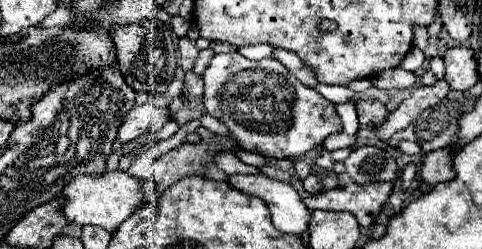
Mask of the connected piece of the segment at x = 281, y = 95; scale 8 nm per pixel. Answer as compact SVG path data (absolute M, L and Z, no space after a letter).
M239 53L215 55L203 73L205 109L237 137L245 151L285 159L321 147L325 137L339 133L343 123L333 107L315 89L299 83L283 63L273 57L249 61Z

